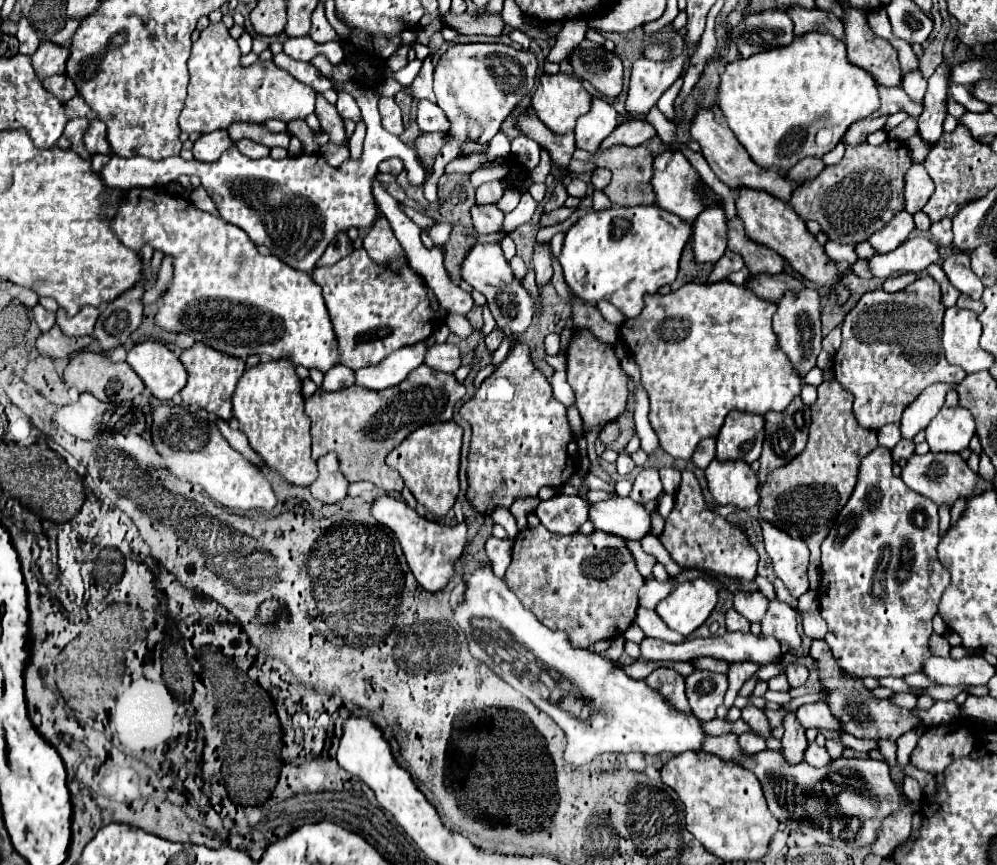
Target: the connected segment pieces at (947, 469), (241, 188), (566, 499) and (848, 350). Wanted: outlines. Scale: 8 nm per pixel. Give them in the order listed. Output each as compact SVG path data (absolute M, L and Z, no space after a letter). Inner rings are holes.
M927 452L925 456L913 454L907 460L907 466L903 468L901 478L911 490L933 500L937 506L943 506L943 504L953 506L955 500L959 498L969 500L977 486L977 474L967 466L967 462L959 454L933 454L933 452Z
M347 82L343 90L347 90L347 94L351 94L359 104L363 122L367 126L365 150L359 162L347 160L341 168L331 168L321 154L301 154L297 158L285 160L273 160L271 156L251 160L243 156L233 144L227 152L221 154L217 162L211 164L183 160L181 156L171 156L165 160L111 156L109 164L101 172L101 178L109 188L133 190L163 186L175 182L181 174L195 174L201 178L201 186L211 196L225 222L247 232L255 244L267 246L271 254L283 260L287 266L295 270L301 268L309 274L339 230L347 230L352 226L370 228L377 220L378 206L371 192L371 178L379 162L399 157L412 185L419 186L426 178L426 171L415 158L413 148L405 146L397 136L389 134L381 126L381 116L377 110L379 94L375 90L361 92L361 88L353 82Z
M557 494L551 500L543 500L537 510L541 524L557 534L575 534L589 518L589 508L579 496Z
M921 276L905 290L889 294L885 290L865 292L857 306L845 316L841 326L843 344L833 360L835 380L855 396L853 412L857 422L863 428L879 430L885 424L897 424L901 420L903 410L933 382L949 382L959 384L965 378L965 372L959 366L951 366L945 360L941 346L941 320L945 306L941 302L939 284L931 276Z

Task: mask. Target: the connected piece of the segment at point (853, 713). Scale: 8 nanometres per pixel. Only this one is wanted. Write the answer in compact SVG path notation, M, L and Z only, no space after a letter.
M813 640L809 656L815 658L817 670L823 672L823 674L819 674L819 680L827 692L825 702L831 708L831 714L841 722L841 732L851 734L855 738L865 738L865 740L879 740L879 738L881 740L897 740L901 734L915 730L921 724L921 718L917 718L911 710L895 706L889 698L875 698L859 676L827 674L829 670L837 668L837 662L825 640Z

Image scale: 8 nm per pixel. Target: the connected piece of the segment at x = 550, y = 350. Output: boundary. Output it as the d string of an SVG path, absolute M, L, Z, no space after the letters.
M552 333L544 340L545 352L550 356L557 356L560 353L560 335Z

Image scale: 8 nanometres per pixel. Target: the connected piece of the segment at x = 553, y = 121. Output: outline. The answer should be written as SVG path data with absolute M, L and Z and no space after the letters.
M541 74L533 94L533 112L557 134L571 132L581 114L591 108L593 96L583 88L581 80L567 74Z

